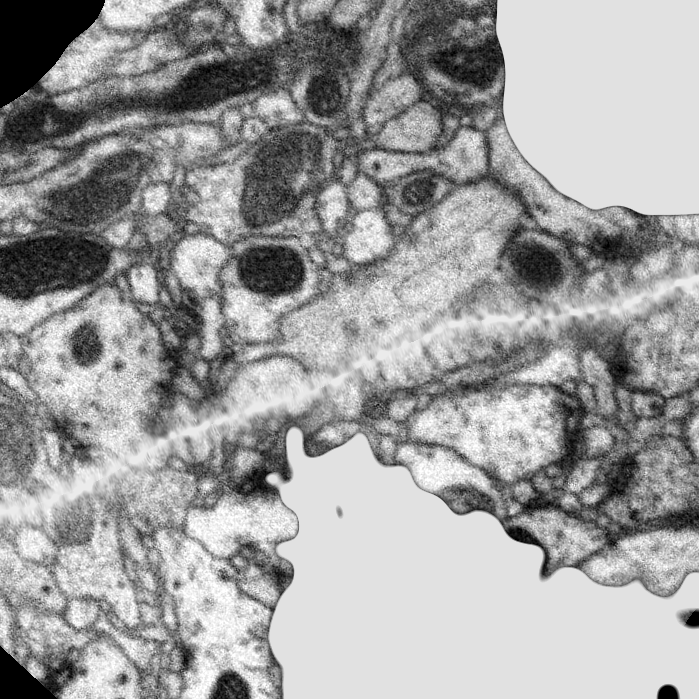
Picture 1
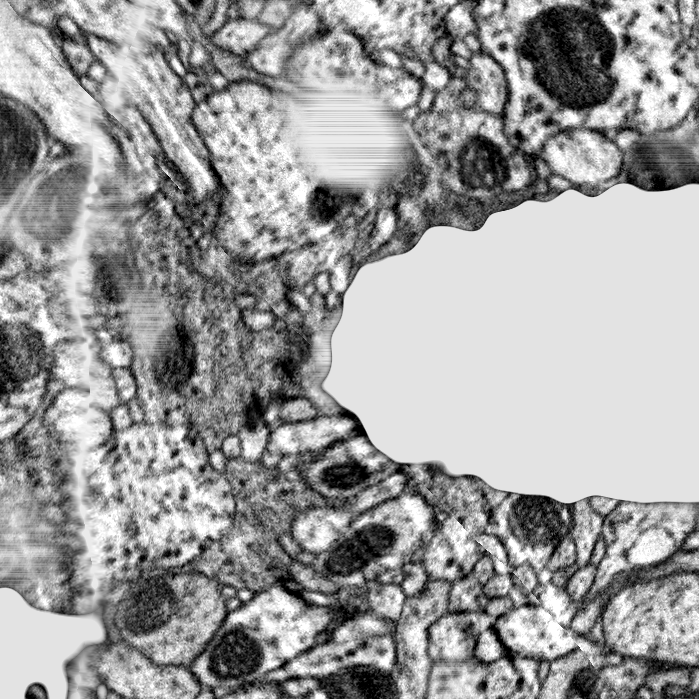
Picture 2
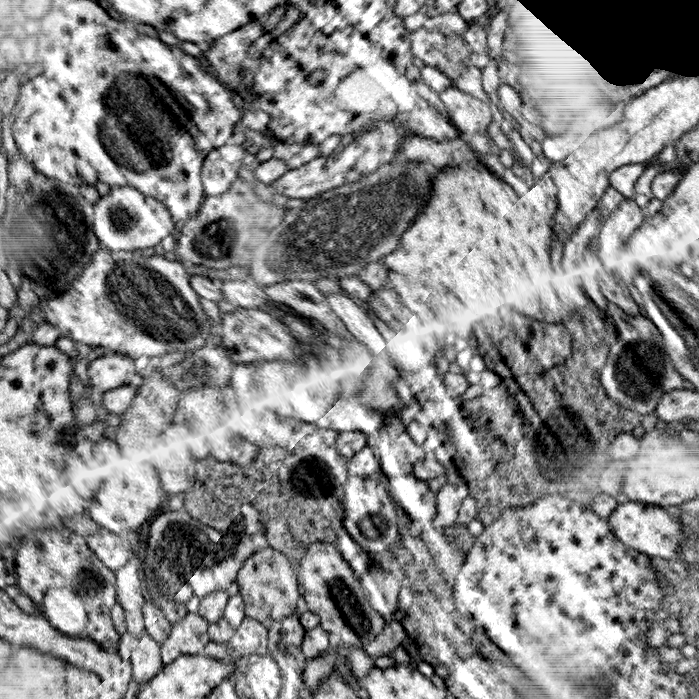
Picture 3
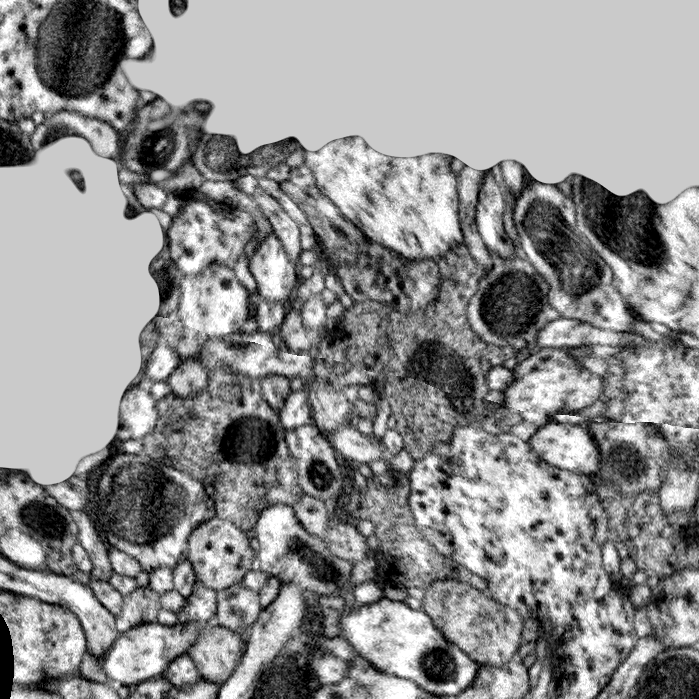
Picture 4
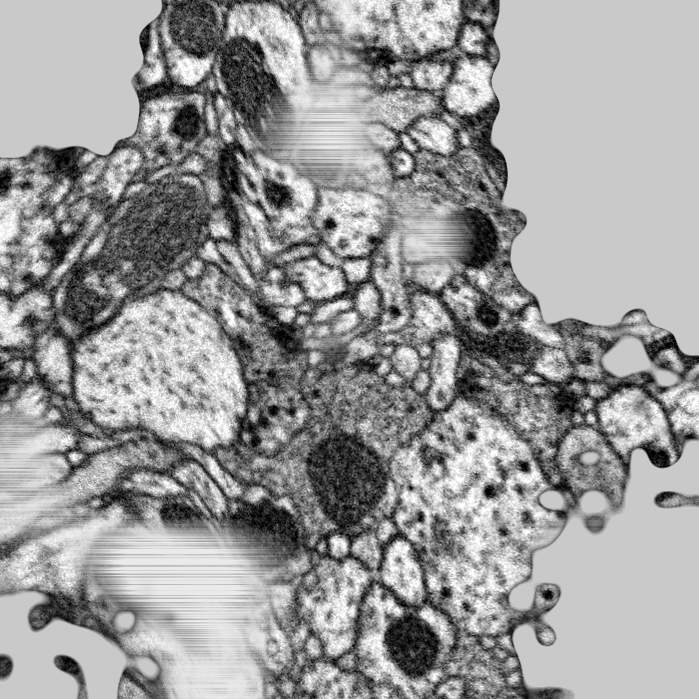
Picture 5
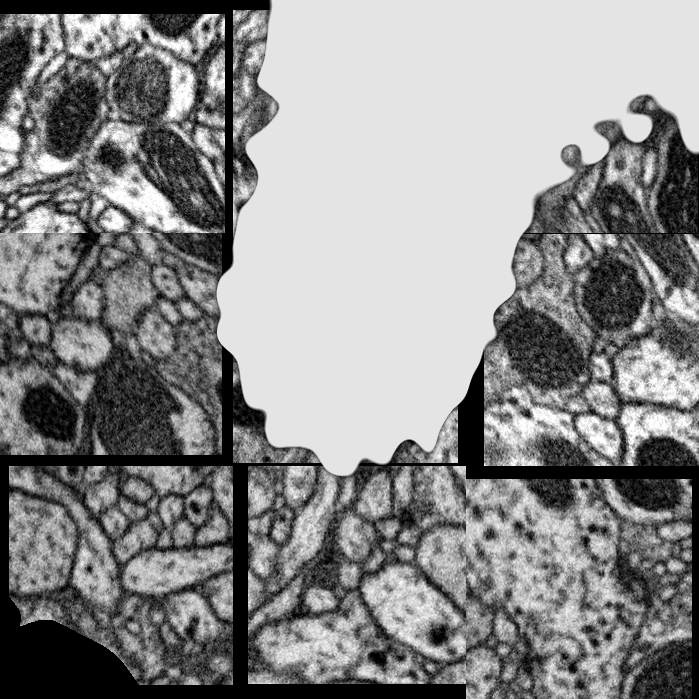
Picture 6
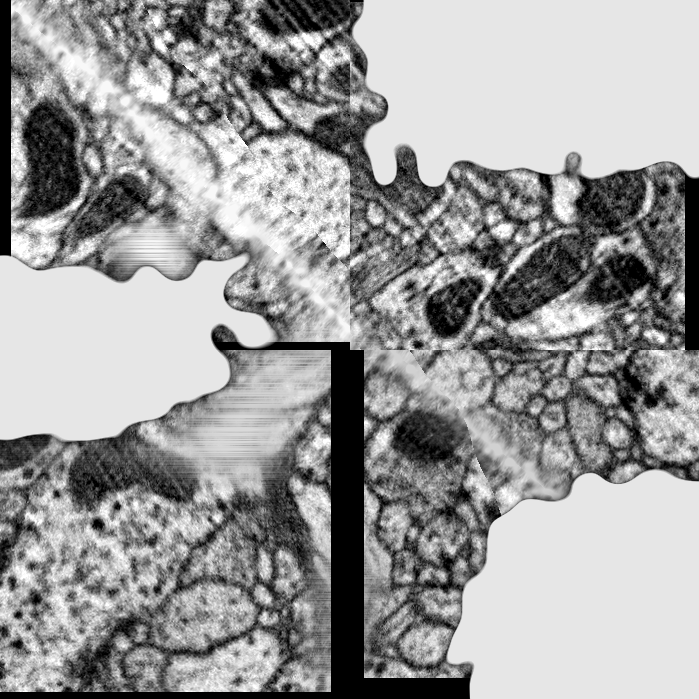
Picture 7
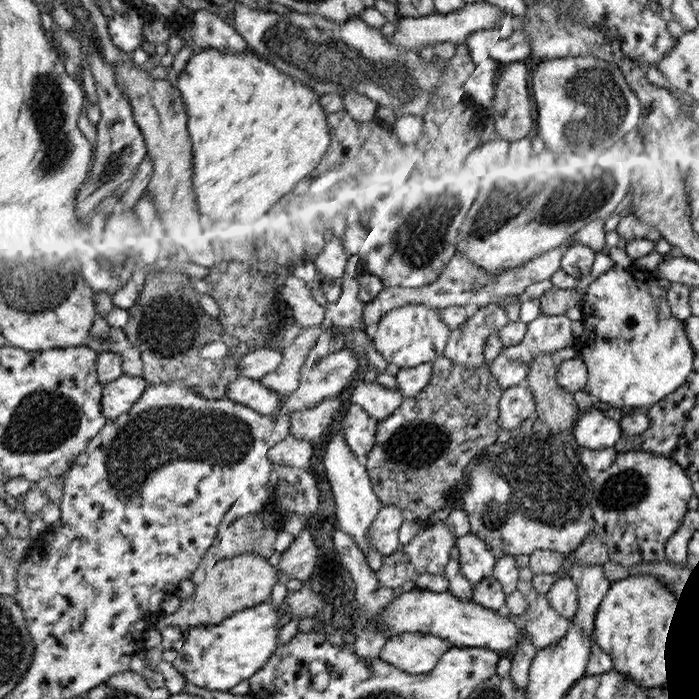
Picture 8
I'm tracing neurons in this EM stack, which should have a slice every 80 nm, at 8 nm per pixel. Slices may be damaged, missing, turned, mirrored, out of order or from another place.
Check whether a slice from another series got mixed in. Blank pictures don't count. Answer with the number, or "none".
1

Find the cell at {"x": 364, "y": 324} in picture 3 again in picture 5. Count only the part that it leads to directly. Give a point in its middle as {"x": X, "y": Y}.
{"x": 278, "y": 291}

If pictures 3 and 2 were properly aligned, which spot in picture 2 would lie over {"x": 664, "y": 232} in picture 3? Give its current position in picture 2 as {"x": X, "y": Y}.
{"x": 51, "y": 78}

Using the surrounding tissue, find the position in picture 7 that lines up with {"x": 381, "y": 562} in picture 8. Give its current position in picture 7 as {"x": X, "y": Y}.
{"x": 390, "y": 562}

